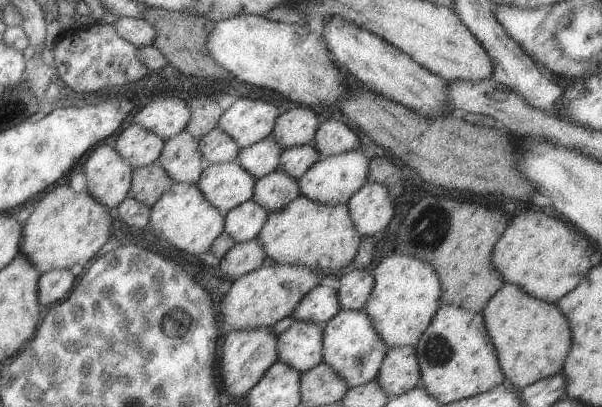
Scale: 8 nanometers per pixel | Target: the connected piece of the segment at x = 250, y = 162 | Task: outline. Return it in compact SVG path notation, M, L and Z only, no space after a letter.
M273 135L254 145L239 149L237 163L256 179L270 175L279 169L283 149Z

